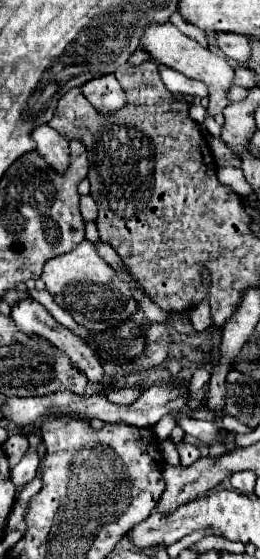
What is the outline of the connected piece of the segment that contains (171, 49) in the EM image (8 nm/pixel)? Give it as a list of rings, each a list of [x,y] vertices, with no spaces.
[[[163,23],[163,25],[149,25],[141,37],[141,47],[153,55],[155,61],[191,77],[191,79],[199,79],[203,83],[207,83],[209,89],[209,105],[207,113],[209,115],[217,115],[221,113],[227,105],[227,93],[233,87],[233,67],[227,63],[225,57],[219,57],[215,53],[211,53],[209,49],[201,47],[195,39],[189,39],[187,35],[183,35],[175,25],[171,23]]]

